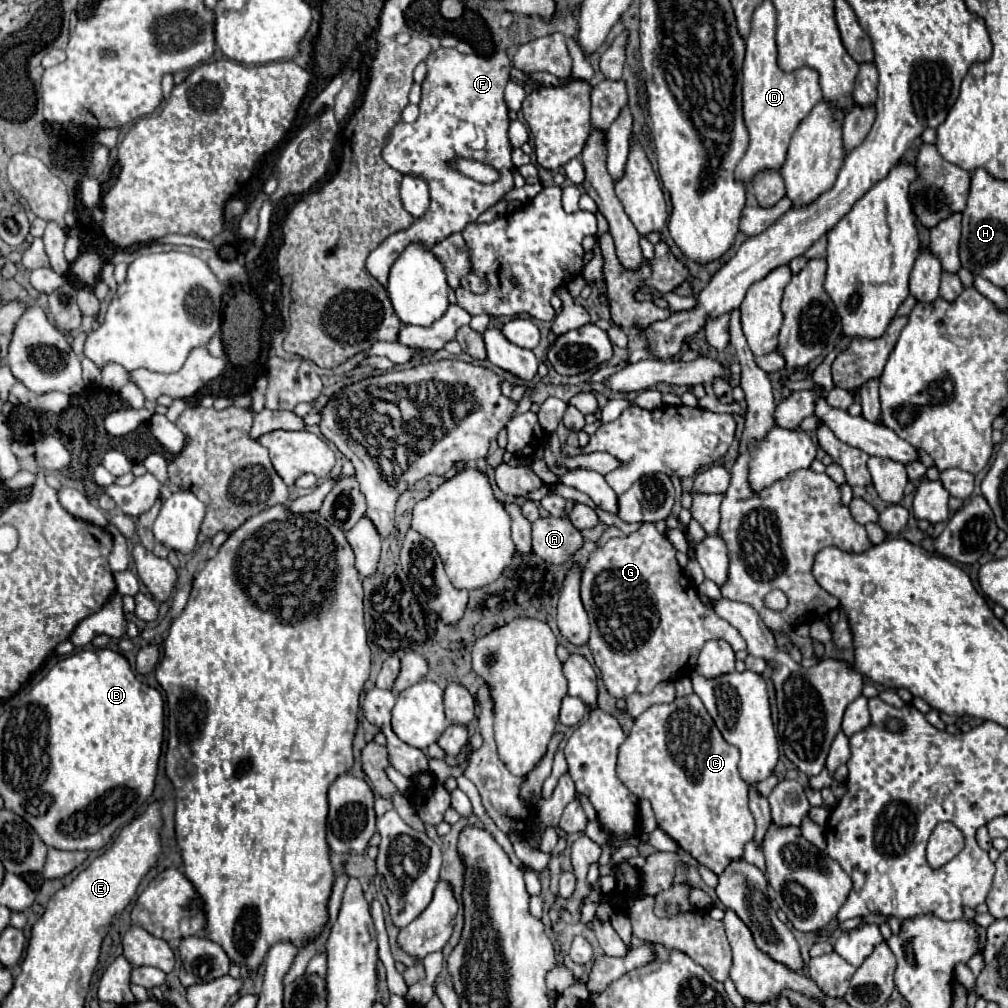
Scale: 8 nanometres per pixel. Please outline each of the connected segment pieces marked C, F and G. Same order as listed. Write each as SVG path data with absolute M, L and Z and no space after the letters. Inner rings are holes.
M696 694L676 698L670 704L650 706L634 720L634 726L620 746L618 778L638 798L650 800L658 826L698 864L712 870L716 876L730 862L744 856L744 846L754 836L754 816L748 810L748 784L738 774L738 750L724 742L714 720L706 712Z
M438 48L436 52L432 52L426 58L426 66L428 66L428 74L422 82L422 100L418 104L420 116L412 124L398 122L390 130L390 134L386 136L386 146L382 150L382 158L394 170L398 170L402 174L410 174L410 176L420 176L426 180L428 190L430 190L430 208L408 230L388 236L376 250L370 252L370 256L366 260L366 268L382 286L386 286L386 282L388 282L390 266L396 262L396 258L402 254L402 250L410 242L422 242L422 246L426 246L426 250L432 248L434 244L442 242L442 238L448 238L450 234L464 230L466 224L474 222L482 212L492 208L496 202L502 200L502 196L506 192L510 192L514 188L514 182L512 182L514 164L510 158L512 146L508 140L510 118L508 118L508 106L504 102L504 86L510 80L512 64L510 64L510 58L506 56L506 52L496 52L490 58L482 58L476 54L470 54L470 56L460 54L456 48ZM480 156L484 156L484 164L490 164L492 168L498 170L500 178L496 182L480 184L480 182L460 174L456 168L452 168L454 158L480 158Z
M644 524L638 532L624 538L612 538L604 546L596 548L582 568L580 596L592 626L588 646L592 650L596 666L602 672L602 682L608 694L616 700L628 698L634 692L648 694L660 682L690 676L696 668L702 646L708 640L722 638L732 646L734 652L746 648L746 642L738 634L738 630L726 620L718 618L712 608L702 604L696 594L696 586L690 584L688 576L676 562L674 546L664 534L656 530L654 524Z

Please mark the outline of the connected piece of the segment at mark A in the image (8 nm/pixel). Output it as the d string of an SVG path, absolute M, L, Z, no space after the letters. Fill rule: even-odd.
M538 518L532 522L534 554L550 564L568 564L584 538L568 518Z

